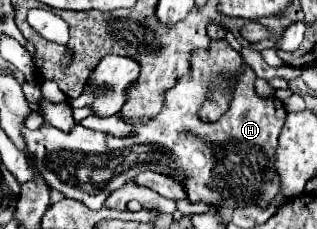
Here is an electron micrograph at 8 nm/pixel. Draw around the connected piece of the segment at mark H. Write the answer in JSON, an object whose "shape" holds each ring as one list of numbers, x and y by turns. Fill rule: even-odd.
{"shape":[[212,41,208,51,194,51,190,61,192,61,192,71,186,77,182,77,176,83,176,87,172,87,166,93,166,103,164,103,164,109,160,111,160,115,156,119,148,121,148,125,132,123,136,127,136,137,118,139,118,137,112,137,112,135,106,135,100,131,86,129,82,125,74,125,68,133,64,133,64,131,52,127,48,121,44,121,44,125,36,131,26,129,24,131,26,151,32,157,34,169,42,175,42,179,46,179,48,187,62,191,66,197,78,199,78,201,86,203,90,209,98,211,98,209,102,209,104,199,112,191,122,187,126,181,130,181,132,177,136,177,142,171,156,171,156,173,164,173,164,175,178,179,184,185,188,199,192,203,206,201,206,203,222,205,228,209,248,207,248,205,266,207,274,199,274,195,280,193,280,179,276,179,276,173,272,171,272,167,274,167,278,135,280,135,280,129,282,129,284,117,286,117,284,103,280,99,272,99,272,97,260,99,256,95,254,71,244,65,238,51,234,51,228,45,228,41],[218,75,224,75,224,77,238,75,238,81,234,85,234,95,232,95,228,111,216,123,202,123,198,119,196,111,202,105,202,101,206,99,208,89,214,85]]}

